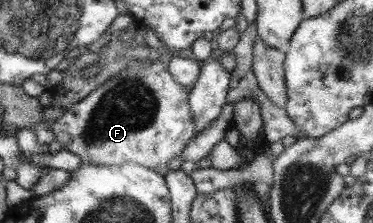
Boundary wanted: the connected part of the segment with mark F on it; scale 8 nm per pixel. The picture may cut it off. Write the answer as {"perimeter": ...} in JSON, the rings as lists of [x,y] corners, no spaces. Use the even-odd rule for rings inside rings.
{"perimeter":[[[153,60],[150,65],[132,61],[128,67],[114,73],[84,99],[68,108],[62,117],[55,119],[51,131],[54,139],[64,145],[66,151],[79,156],[81,164],[112,166],[131,162],[164,177],[169,173],[166,164],[183,151],[193,138],[195,127],[188,107],[187,89],[172,80],[159,60]]]}

